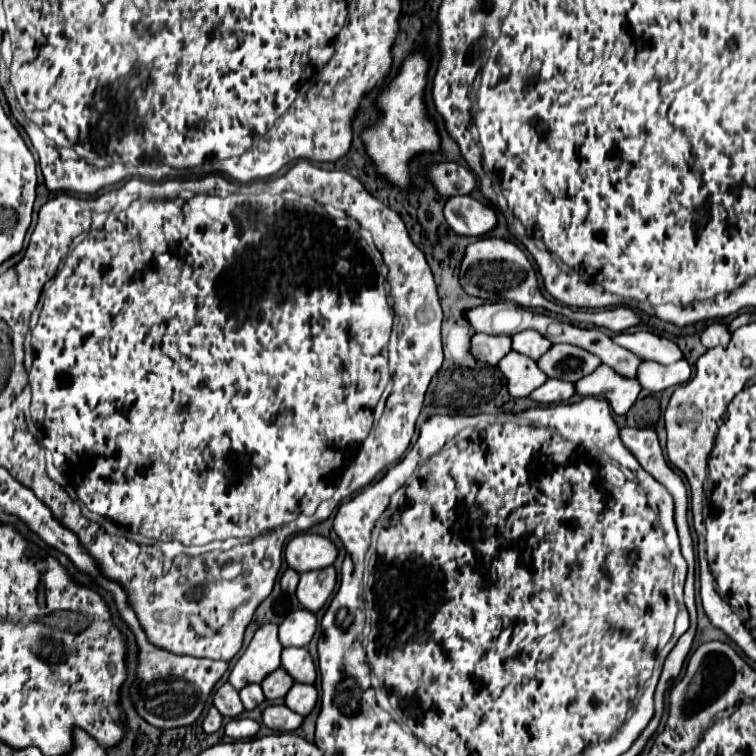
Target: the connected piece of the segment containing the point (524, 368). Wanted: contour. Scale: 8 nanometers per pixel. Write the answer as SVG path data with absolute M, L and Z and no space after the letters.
M509 352L497 364L497 368L507 380L507 390L509 390L511 398L525 398L535 388L545 384L545 380L547 380L547 376L535 366L535 360L523 356L523 354L515 354L515 352Z

